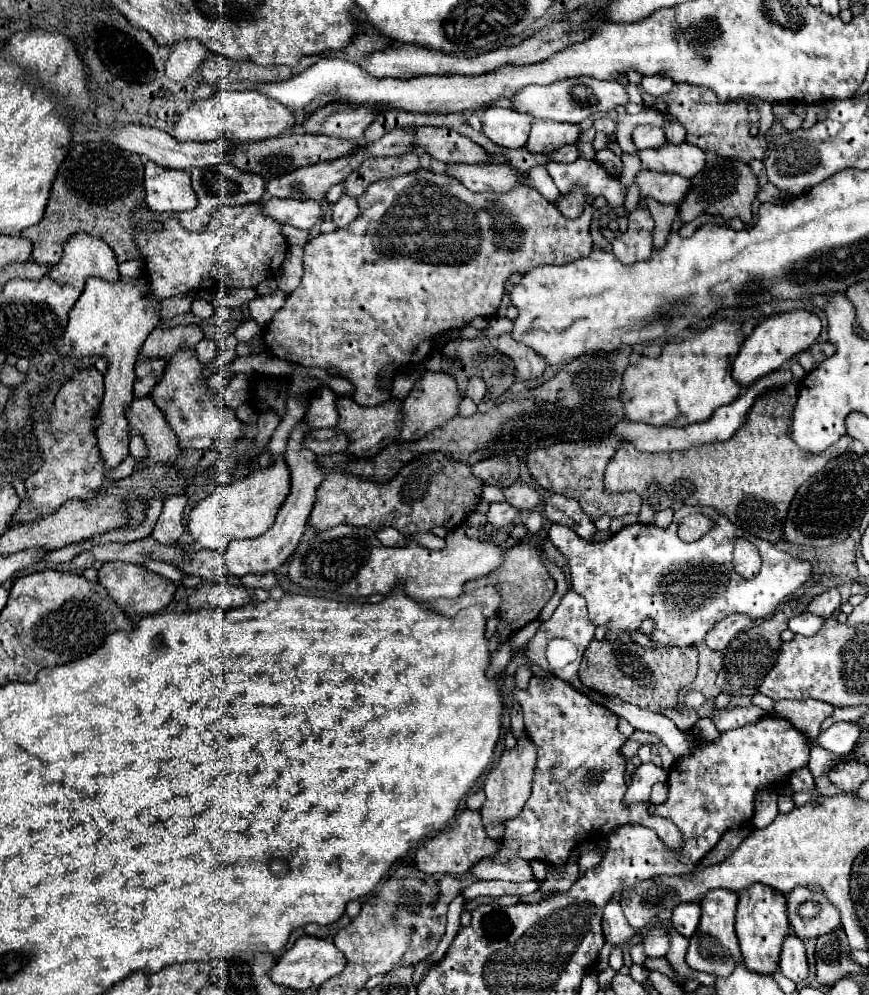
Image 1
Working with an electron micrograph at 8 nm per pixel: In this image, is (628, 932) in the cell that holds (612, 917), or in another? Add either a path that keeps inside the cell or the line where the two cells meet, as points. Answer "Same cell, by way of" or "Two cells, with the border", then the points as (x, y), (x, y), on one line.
Same cell, by way of (616, 930)

